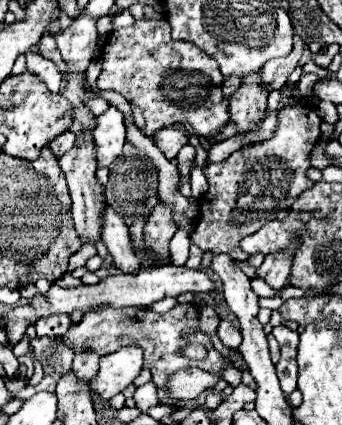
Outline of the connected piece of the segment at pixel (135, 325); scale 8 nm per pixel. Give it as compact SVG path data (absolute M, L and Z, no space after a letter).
M182 303L176 305L172 311L168 311L166 315L160 315L152 309L140 309L140 307L128 307L128 309L90 309L88 313L82 315L80 323L74 323L72 329L62 337L66 345L70 345L74 351L82 351L82 349L94 349L100 355L108 355L116 349L120 349L122 345L138 345L144 349L144 367L152 371L152 383L158 389L158 399L160 403L166 405L174 405L174 407L184 407L188 403L182 403L178 399L174 399L166 387L166 381L172 373L176 373L182 367L198 367L204 371L214 371L216 375L220 375L220 381L214 389L224 389L228 383L222 379L222 369L224 369L224 357L214 349L210 335L198 331L196 335L192 335L188 341L190 343L200 343L206 347L208 355L206 359L198 361L198 359L190 359L186 355L182 355L184 349L184 341L180 339L180 331L184 327L198 327L200 325L200 309L194 303Z

